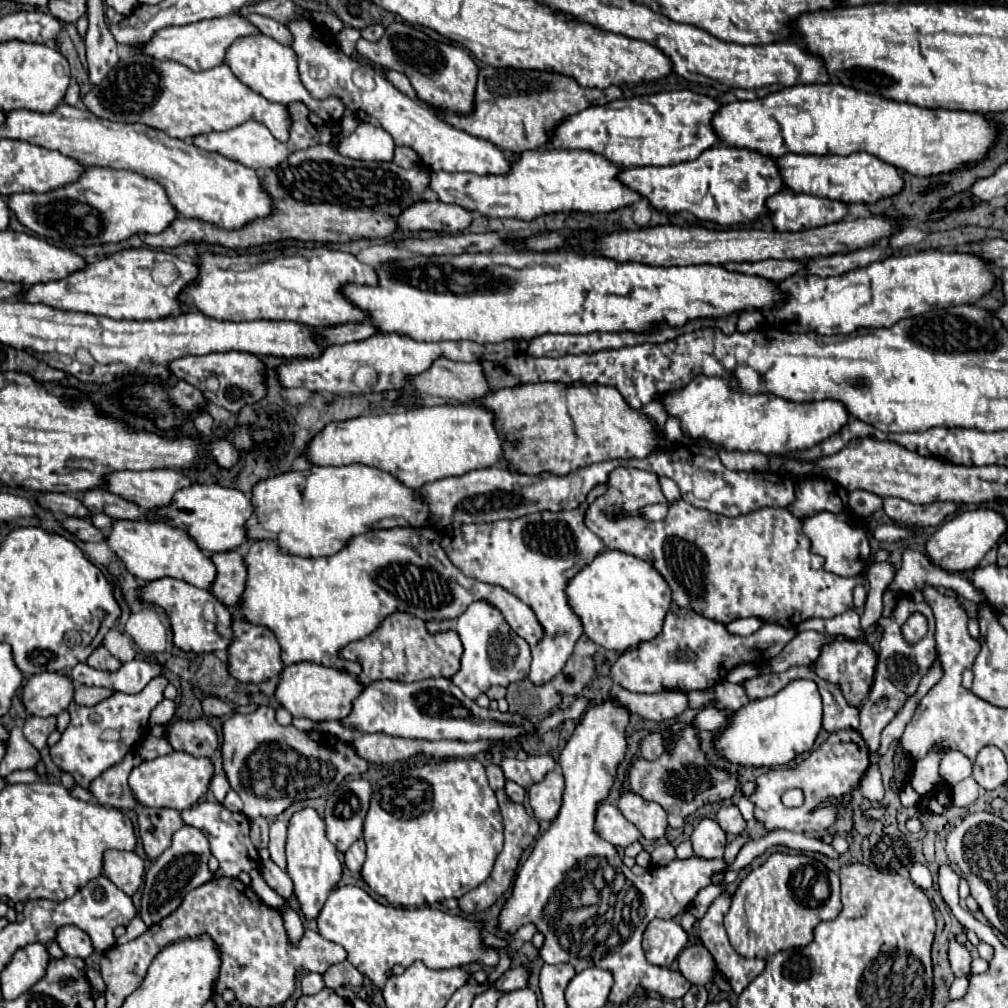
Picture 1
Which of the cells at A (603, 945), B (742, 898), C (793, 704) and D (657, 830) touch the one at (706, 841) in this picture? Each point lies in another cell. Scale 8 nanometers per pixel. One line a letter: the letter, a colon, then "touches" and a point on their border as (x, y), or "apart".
A: touches (707, 859)
B: apart
C: apart
D: apart

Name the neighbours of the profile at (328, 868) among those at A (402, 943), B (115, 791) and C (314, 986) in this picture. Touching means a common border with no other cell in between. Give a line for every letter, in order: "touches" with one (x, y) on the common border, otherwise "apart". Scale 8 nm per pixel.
A: touches (326, 899)
B: apart
C: apart

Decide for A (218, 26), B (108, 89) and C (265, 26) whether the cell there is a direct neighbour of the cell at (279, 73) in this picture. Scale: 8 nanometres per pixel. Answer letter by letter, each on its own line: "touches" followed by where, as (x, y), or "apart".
A: touches (235, 41)
B: touches (251, 88)
C: touches (275, 39)

